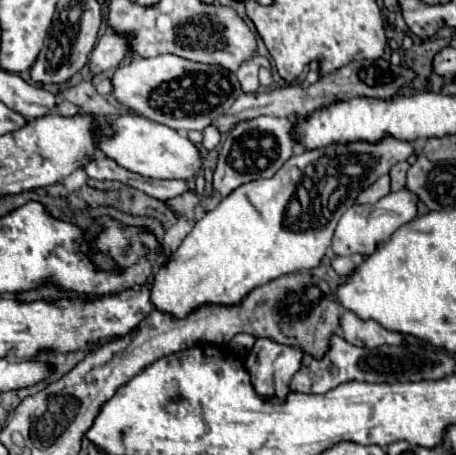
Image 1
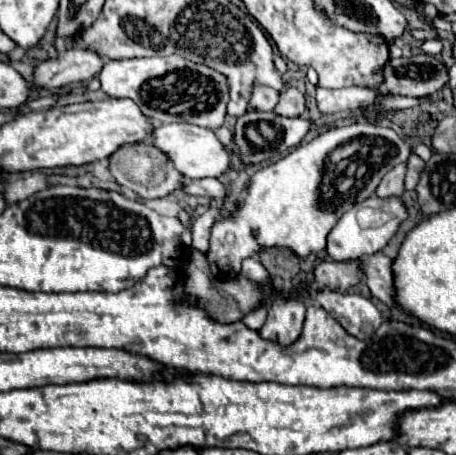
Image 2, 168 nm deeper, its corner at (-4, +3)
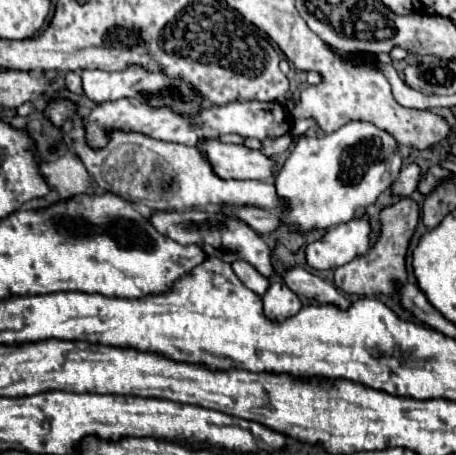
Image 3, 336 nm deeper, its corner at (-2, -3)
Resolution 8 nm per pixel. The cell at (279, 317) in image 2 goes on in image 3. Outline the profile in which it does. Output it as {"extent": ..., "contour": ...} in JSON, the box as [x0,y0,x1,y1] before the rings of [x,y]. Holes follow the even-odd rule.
{"extent":[263,281,303,321],"contour":[[[273,281],[263,295],[263,307],[269,319],[281,321],[295,315],[303,305],[301,305],[301,299],[287,285]]]}

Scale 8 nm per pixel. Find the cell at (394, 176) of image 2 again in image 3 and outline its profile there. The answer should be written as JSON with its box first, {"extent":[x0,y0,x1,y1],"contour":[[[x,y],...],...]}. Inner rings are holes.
{"extent":[393,163,421,197],"contour":[[[409,163],[401,169],[399,177],[395,179],[393,183],[393,195],[399,195],[399,197],[409,197],[417,185],[419,185],[419,177],[421,177],[421,167],[417,163]]]}

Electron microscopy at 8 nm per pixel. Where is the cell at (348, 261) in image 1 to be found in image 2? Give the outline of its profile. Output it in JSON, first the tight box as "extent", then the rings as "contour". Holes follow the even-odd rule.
{"extent":[361,253,393,307],"contour":[[[373,253],[361,259],[361,271],[365,275],[367,287],[379,301],[393,307],[393,277],[389,265],[391,259],[383,253]]]}

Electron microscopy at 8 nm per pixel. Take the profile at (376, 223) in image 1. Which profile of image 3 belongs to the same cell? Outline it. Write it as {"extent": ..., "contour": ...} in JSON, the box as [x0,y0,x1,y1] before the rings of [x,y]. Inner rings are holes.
{"extent":[305,217,371,269],"contour":[[[355,217],[347,223],[327,229],[327,233],[305,247],[305,259],[311,269],[337,269],[369,251],[371,227],[367,219]]]}

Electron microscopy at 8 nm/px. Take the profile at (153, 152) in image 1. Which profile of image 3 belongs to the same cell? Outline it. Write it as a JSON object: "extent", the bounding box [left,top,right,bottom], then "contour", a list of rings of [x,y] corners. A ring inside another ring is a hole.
{"extent":[199,139,275,181],"contour":[[[205,139],[199,149],[211,159],[215,173],[221,179],[271,181],[275,177],[275,161],[245,145],[225,145],[217,139]]]}

